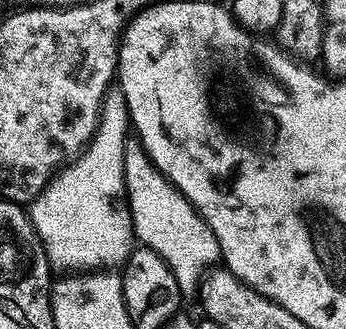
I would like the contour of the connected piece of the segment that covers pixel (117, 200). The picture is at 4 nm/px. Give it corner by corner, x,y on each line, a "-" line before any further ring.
97,130
87,146
75,156
76,163
62,172
58,179
53,178
50,185
31,200
32,227
44,246
49,264
55,270
57,267
64,271
60,273
96,273
101,269
116,269
125,264
133,252
132,212
124,182
125,144
126,136
122,132

